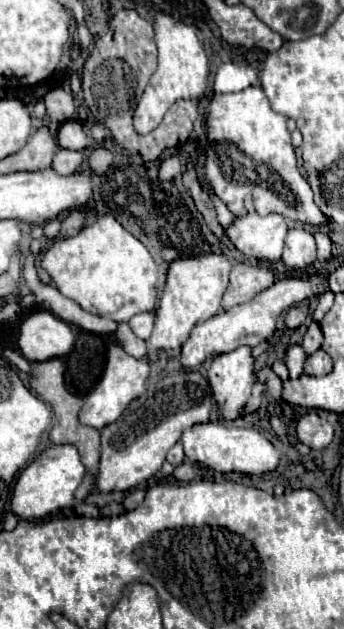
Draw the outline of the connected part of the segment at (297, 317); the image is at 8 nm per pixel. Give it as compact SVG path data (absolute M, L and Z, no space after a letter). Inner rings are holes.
M292 306L292 308L286 312L286 318L284 318L284 322L286 322L288 328L298 328L298 326L302 326L306 320L308 320L308 310L302 308L302 306Z

